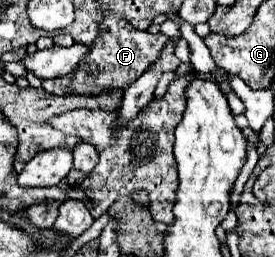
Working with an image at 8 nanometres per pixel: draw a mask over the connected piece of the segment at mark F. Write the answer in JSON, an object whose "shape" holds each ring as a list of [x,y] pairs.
{"shape":[[[116,16],[104,18],[104,28],[100,30],[100,36],[90,46],[88,58],[80,64],[80,68],[68,76],[62,78],[48,78],[42,82],[42,88],[50,94],[100,94],[108,90],[124,90],[128,88],[136,78],[144,74],[144,70],[158,58],[160,50],[164,48],[168,36],[164,34],[150,34],[136,30],[130,22]]]}

